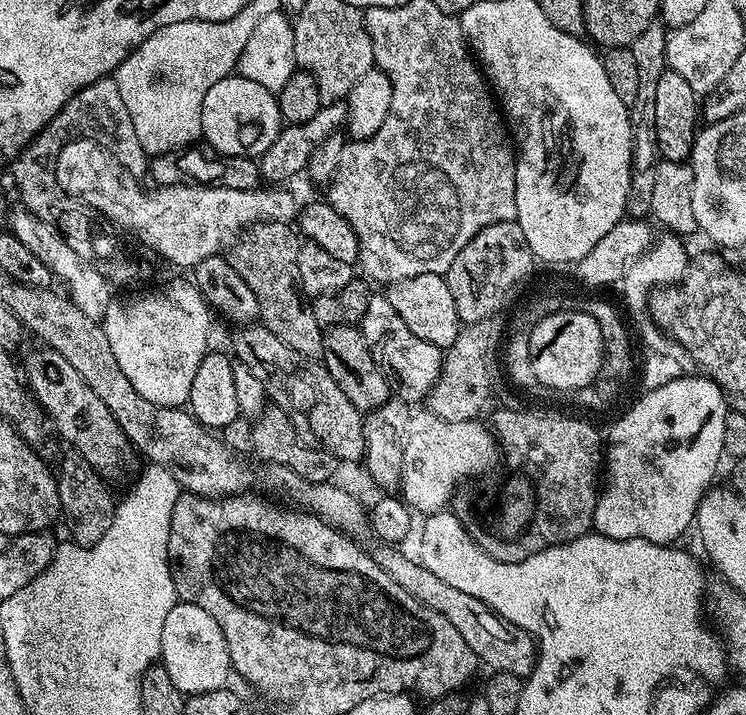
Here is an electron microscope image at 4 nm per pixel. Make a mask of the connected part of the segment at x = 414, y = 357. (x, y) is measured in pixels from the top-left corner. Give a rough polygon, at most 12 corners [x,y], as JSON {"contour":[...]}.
{"contour":[[387,295],[358,327],[399,399],[421,403],[439,380],[441,348],[417,338]]}

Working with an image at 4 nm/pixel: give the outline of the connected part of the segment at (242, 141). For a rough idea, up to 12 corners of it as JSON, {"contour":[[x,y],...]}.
{"contour":[[239,74],[202,98],[203,143],[260,158],[282,127],[277,93]]}

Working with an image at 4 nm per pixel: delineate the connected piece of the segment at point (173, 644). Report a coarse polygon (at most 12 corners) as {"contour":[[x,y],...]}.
{"contour":[[179,601],[162,626],[161,663],[186,696],[232,676],[222,628]]}

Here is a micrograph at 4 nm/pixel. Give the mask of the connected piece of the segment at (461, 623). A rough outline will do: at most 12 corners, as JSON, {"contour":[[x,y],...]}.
{"contour":[[396,546],[370,555],[406,594],[442,614],[481,665],[527,678],[536,642],[486,602]]}

